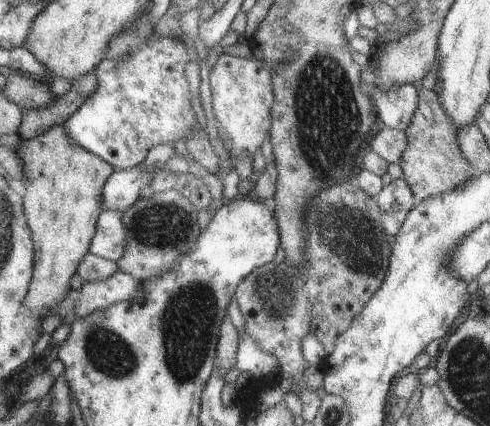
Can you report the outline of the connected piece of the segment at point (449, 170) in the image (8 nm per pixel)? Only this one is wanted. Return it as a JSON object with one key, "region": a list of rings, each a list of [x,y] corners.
{"region":[[[422,88],[417,91],[417,105],[404,131],[404,137],[406,149],[400,153],[397,164],[403,173],[403,180],[415,198],[415,203],[424,201],[426,197],[450,191],[474,174],[458,149],[456,129],[440,107],[434,90]]]}

